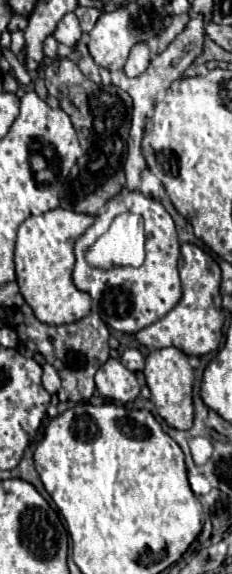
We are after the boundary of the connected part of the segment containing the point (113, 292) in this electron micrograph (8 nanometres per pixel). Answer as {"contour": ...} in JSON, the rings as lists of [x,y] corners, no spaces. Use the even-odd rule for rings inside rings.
{"contour":[[[123,190],[121,194],[113,196],[105,204],[105,212],[95,218],[95,222],[85,230],[81,238],[77,238],[75,246],[75,270],[73,270],[73,282],[81,292],[87,292],[93,298],[93,308],[101,314],[107,326],[119,330],[119,332],[139,332],[141,328],[151,326],[159,318],[163,318],[181,298],[181,284],[179,284],[179,272],[177,272],[177,262],[179,262],[179,238],[175,230],[175,222],[169,216],[169,212],[163,208],[163,204],[151,196],[145,196],[139,190]],[[121,212],[135,212],[145,218],[145,250],[147,258],[141,268],[131,268],[131,266],[121,266],[113,268],[107,272],[93,270],[83,262],[83,250],[87,244],[91,244],[95,238],[99,238],[113,218]]]}

